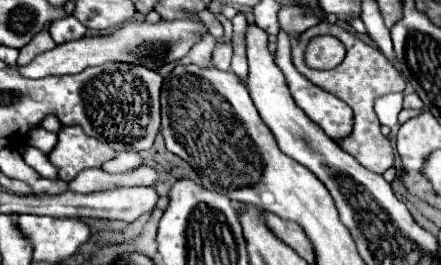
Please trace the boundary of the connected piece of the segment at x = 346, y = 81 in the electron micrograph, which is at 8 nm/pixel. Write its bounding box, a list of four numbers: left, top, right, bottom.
[291,21,405,173]

